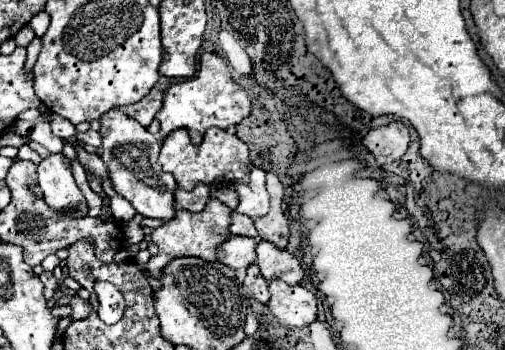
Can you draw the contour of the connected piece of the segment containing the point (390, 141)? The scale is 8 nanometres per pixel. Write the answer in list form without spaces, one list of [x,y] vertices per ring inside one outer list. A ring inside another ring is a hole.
[[[390,122],[386,126],[370,130],[362,138],[362,144],[374,156],[374,160],[384,166],[404,156],[410,144],[410,134],[402,122]]]

